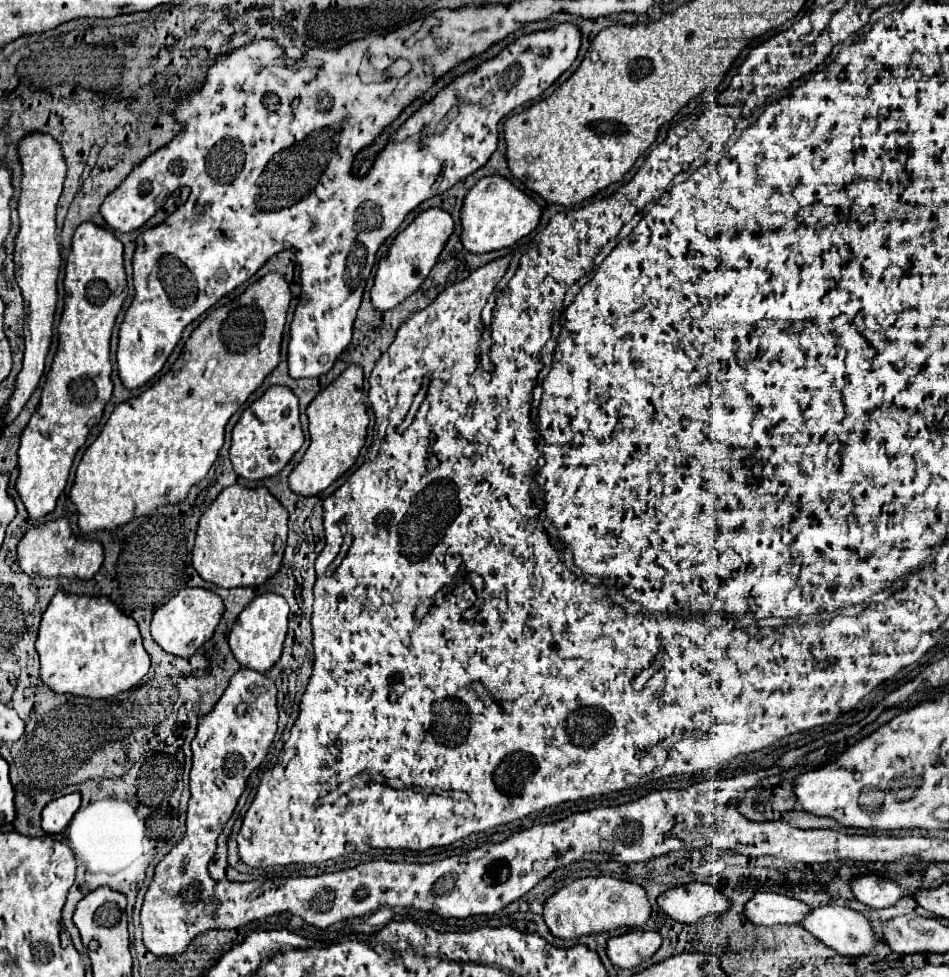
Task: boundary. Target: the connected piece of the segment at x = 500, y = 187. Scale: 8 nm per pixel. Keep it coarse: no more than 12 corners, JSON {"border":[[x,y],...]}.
{"border":[[486,176],[460,210],[472,254],[508,248],[542,208],[504,176]]}

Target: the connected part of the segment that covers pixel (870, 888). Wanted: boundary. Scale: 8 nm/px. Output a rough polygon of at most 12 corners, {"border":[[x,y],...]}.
{"border":[[874,874],[852,878],[856,900],[888,908],[904,896],[896,882]]}

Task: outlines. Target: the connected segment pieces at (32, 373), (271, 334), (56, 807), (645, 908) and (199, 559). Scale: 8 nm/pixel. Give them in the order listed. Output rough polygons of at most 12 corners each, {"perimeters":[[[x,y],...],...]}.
{"perimeters":[[[18,142],[14,242],[24,366],[6,422],[38,386],[52,340],[64,190],[62,146]],[[268,272],[114,408],[70,490],[82,534],[182,502],[280,362]],[[66,794],[42,810],[44,832],[62,832],[80,808],[80,794]],[[578,878],[544,902],[564,940],[642,928],[652,908],[642,886]],[[228,486],[198,522],[192,566],[222,588],[280,568],[288,510]]]}

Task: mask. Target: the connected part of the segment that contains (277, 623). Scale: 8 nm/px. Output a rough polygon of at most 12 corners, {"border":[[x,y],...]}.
{"border":[[254,598],[230,632],[234,658],[268,672],[282,654],[288,604]]}

